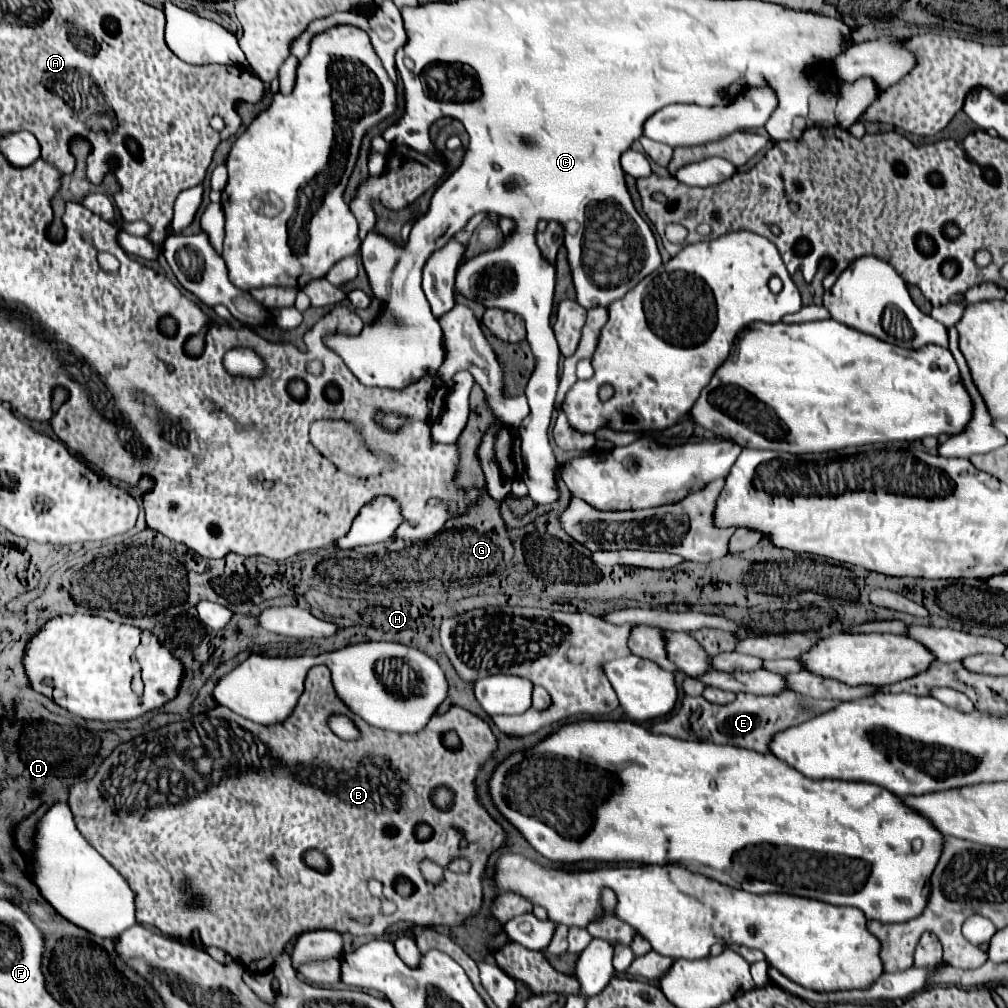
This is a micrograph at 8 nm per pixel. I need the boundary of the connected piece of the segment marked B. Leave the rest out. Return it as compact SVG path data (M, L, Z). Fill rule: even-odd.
M316 665L308 671L306 675L306 689L294 709L294 713L276 725L256 725L254 721L248 721L240 715L236 715L234 711L218 705L214 709L210 709L208 713L202 715L194 715L192 719L186 721L178 721L166 727L160 727L156 731L148 731L128 743L122 743L120 747L114 749L114 753L104 759L102 767L98 769L96 777L90 779L88 783L78 783L74 785L74 821L78 831L84 835L84 839L112 865L116 867L116 871L126 879L126 883L130 885L130 889L134 891L134 899L136 899L136 919L142 925L154 925L156 929L160 929L164 935L168 937L192 937L194 941L200 941L202 945L214 945L214 947L222 947L224 951L230 951L234 961L242 961L242 965L248 971L266 971L272 967L272 961L282 955L286 951L286 945L296 939L298 935L306 933L306 931L318 931L318 929L332 929L338 933L352 933L352 935L368 935L374 939L380 939L384 935L384 929L396 921L414 921L420 925L446 925L446 927L462 927L470 917L478 915L482 901L484 901L484 891L482 891L482 879L486 875L486 863L488 857L504 847L508 843L506 831L502 829L502 825L498 821L494 821L488 811L484 809L484 805L478 799L476 793L476 777L482 769L482 765L496 753L498 749L498 737L492 733L490 725L462 709L462 707L450 707L444 715L432 715L428 725L418 731L418 733L394 733L394 731L384 731L384 729L376 729L372 725L368 725L364 719L360 719L354 713L346 713L346 703L336 695L334 685L332 685L332 677L330 677L330 669L326 665ZM332 713L344 713L348 715L360 729L362 737L358 741L340 741L326 725L328 715ZM454 729L462 741L462 747L458 751L448 751L442 745L442 735L446 731ZM438 787L446 787L452 793L452 805L442 811L434 805L432 795ZM420 823L426 823L432 827L432 835L428 839L420 839L416 833L416 827ZM460 841L466 841L466 845L462 847ZM310 849L318 849L326 861L328 861L328 869L326 871L316 871L312 867L308 867L304 863L304 855ZM454 857L466 857L472 867L468 875L456 875L450 873L446 869L448 861ZM430 859L436 865L440 865L444 869L444 879L440 883L430 883L424 879L424 875L420 873L420 861ZM376 879L382 883L384 891L382 895L392 901L396 905L396 911L392 915L384 915L382 913L382 899L374 897L368 891L368 881ZM398 879L408 879L414 885L414 891L410 897L398 897L398 893L394 891L394 883ZM182 881L188 881L188 887L194 887L194 893L200 895L202 905L200 907L190 907L186 905L186 897L180 891Z

